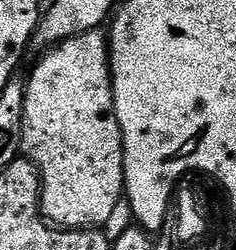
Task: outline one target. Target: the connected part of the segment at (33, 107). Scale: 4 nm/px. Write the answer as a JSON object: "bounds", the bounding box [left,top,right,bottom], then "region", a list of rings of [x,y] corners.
{"bounds":[21,27,126,229],"region":[[[102,27],[88,29],[88,33],[80,33],[76,37],[66,39],[62,43],[56,43],[45,52],[46,55],[34,67],[30,79],[25,80],[26,96],[24,97],[24,121],[22,122],[22,150],[21,154],[29,159],[38,168],[40,176],[40,206],[43,216],[51,224],[62,229],[102,229],[106,222],[114,215],[118,202],[123,202],[126,174],[124,173],[124,161],[126,151],[122,148],[122,130],[116,117],[114,108],[114,82],[110,80],[110,40],[107,32]]]}

